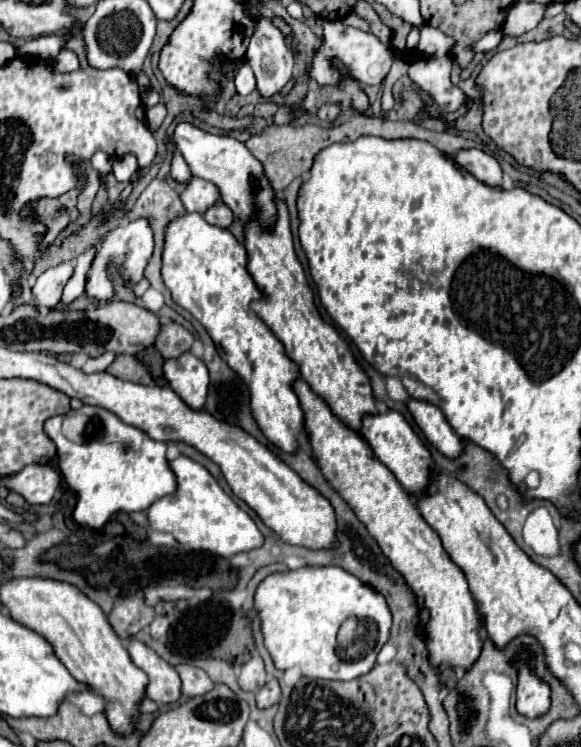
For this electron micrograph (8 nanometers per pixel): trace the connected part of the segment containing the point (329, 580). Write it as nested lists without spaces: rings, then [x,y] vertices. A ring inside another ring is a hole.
[[[304,566],[298,570],[272,572],[258,584],[254,608],[258,610],[264,646],[270,652],[274,666],[280,670],[296,666],[306,678],[354,680],[370,672],[376,654],[388,642],[392,626],[392,616],[384,596],[340,566]],[[348,616],[358,620],[368,618],[364,656],[354,660],[344,656],[342,650],[338,652],[338,630]]]

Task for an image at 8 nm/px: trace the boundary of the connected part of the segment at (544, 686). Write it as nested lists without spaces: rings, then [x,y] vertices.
[[[520,646],[512,666],[518,672],[516,684],[516,710],[526,718],[540,718],[550,710],[550,684],[532,672],[530,660],[534,654],[528,646]]]

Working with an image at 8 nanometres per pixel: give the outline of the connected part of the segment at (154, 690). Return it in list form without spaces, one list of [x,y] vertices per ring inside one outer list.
[[[130,638],[126,644],[132,662],[146,672],[148,676],[148,698],[156,704],[174,704],[182,696],[182,682],[180,676],[172,666],[168,666],[162,658],[156,656],[146,644]]]

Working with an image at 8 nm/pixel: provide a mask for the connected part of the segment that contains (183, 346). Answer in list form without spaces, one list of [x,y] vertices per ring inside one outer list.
[[[166,324],[160,330],[160,336],[156,340],[158,352],[168,360],[168,358],[178,358],[180,354],[188,352],[192,348],[194,336],[180,324]]]

